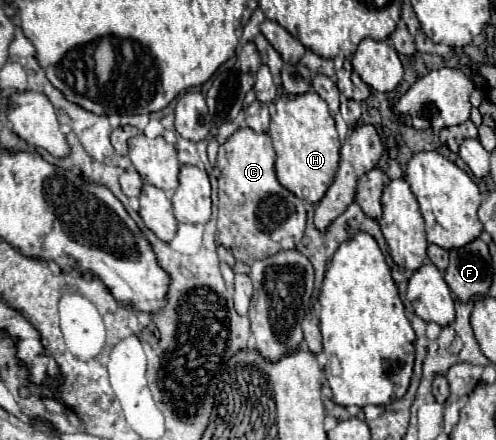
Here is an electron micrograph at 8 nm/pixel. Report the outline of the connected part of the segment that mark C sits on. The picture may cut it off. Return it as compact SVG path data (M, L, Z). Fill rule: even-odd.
M249 127L237 129L223 145L219 145L217 167L221 171L217 241L231 249L237 261L247 265L277 255L279 251L295 249L305 231L305 201L277 181L271 137Z

